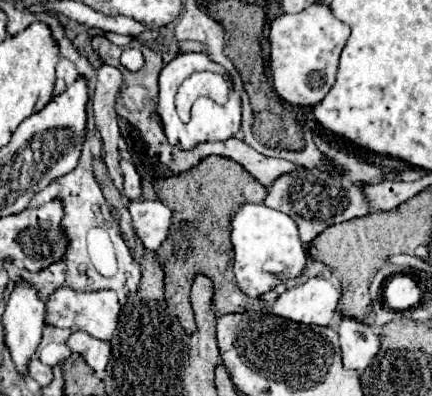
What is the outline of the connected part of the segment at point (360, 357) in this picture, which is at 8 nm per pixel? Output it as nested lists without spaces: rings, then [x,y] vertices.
[[[343,317],[339,321],[339,339],[343,351],[343,367],[353,371],[365,371],[379,351],[379,335],[373,327],[355,319]]]

